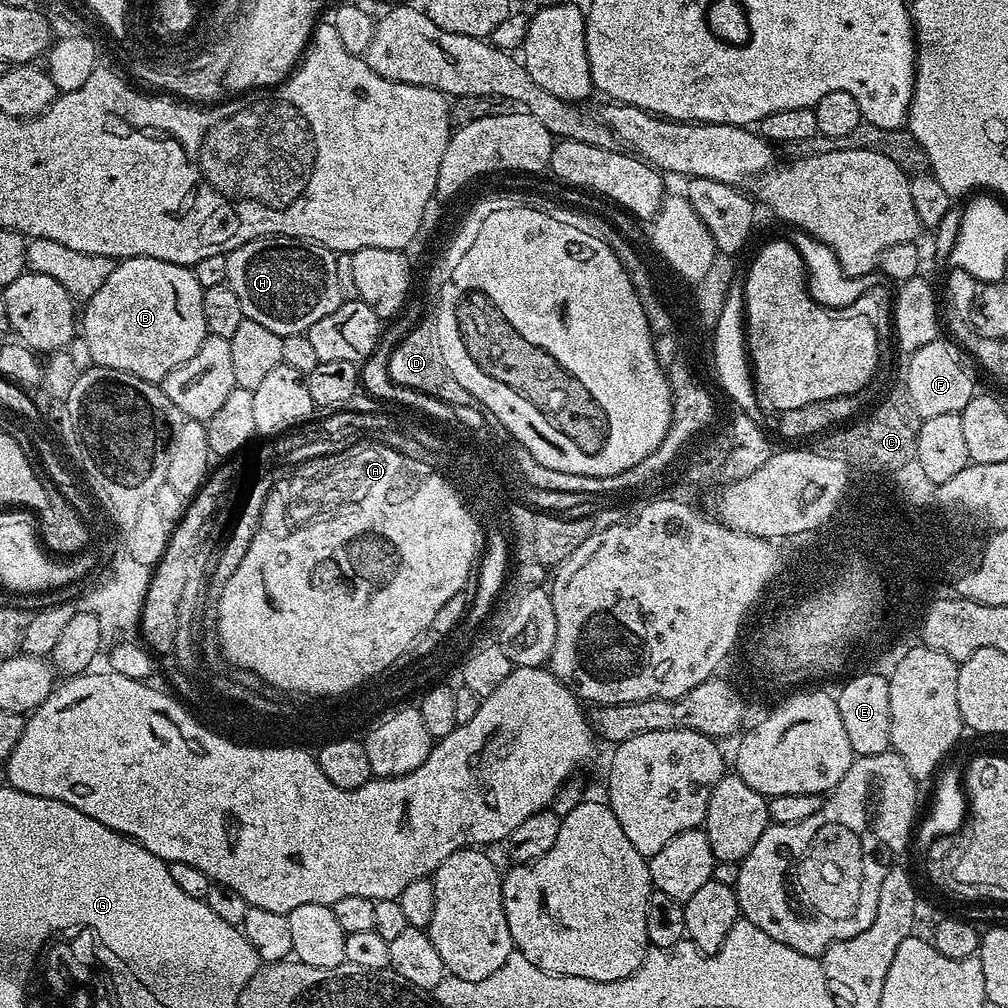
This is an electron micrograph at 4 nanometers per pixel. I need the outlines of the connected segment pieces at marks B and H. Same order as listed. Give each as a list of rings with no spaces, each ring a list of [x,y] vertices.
[[[130,256],[121,259],[106,278],[98,294],[94,294],[82,308],[82,336],[88,347],[88,356],[93,365],[114,370],[126,370],[143,380],[162,382],[174,366],[182,366],[186,358],[198,354],[198,346],[210,335],[206,318],[202,314],[204,289],[198,286],[198,278],[191,267],[162,262],[158,258]]]
[[[264,236],[227,253],[227,283],[238,294],[245,320],[253,320],[279,336],[307,333],[318,318],[334,314],[342,302],[335,269],[337,253],[293,236]]]

